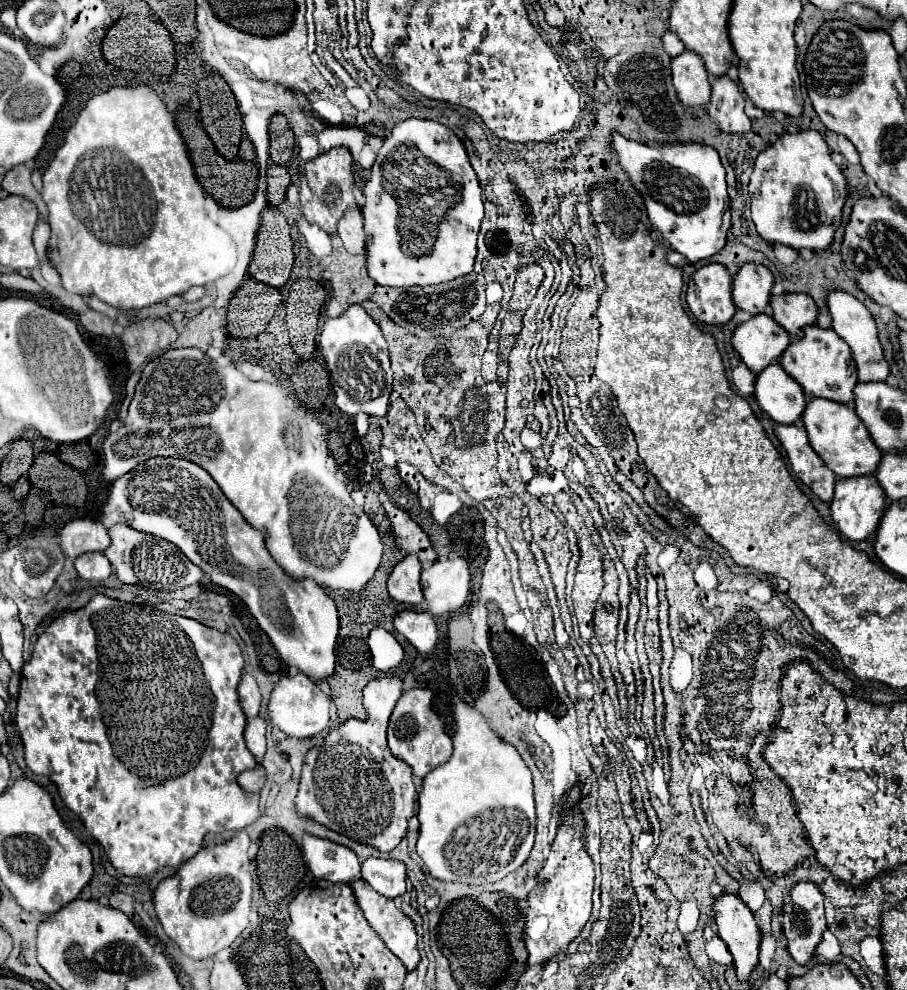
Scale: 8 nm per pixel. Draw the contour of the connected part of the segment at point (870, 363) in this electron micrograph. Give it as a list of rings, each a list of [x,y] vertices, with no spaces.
[[[831,292],[827,296],[827,306],[833,318],[833,330],[851,346],[853,350],[853,360],[857,364],[857,372],[859,372],[859,382],[883,382],[889,376],[889,364],[885,362],[883,356],[883,346],[879,342],[879,332],[877,332],[877,324],[873,314],[865,308],[865,304],[861,304],[855,296],[847,294],[847,292]]]

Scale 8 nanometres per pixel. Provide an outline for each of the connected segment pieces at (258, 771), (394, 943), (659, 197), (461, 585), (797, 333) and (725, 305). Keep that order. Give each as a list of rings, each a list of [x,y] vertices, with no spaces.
[[[257,766],[253,770],[245,770],[241,776],[239,776],[239,786],[243,790],[247,790],[249,794],[255,794],[255,792],[261,792],[263,786],[267,784],[267,772],[263,766]]]
[[[357,880],[351,884],[355,900],[359,904],[359,908],[363,910],[365,920],[371,924],[371,928],[381,936],[381,940],[385,942],[385,946],[407,966],[407,970],[411,972],[413,968],[417,968],[421,956],[417,950],[417,932],[415,932],[415,924],[395,906],[395,902],[391,898],[385,898],[381,894],[377,894],[365,880]]]
[[[613,134],[613,152],[619,156],[621,166],[631,174],[633,186],[647,194],[649,220],[675,252],[687,256],[689,262],[697,262],[717,254],[725,246],[727,232],[731,228],[731,202],[725,184],[725,168],[713,148],[699,144],[663,144],[659,148],[653,148],[627,140],[621,134]]]
[[[441,558],[421,572],[423,596],[433,616],[449,614],[465,606],[469,596],[469,564],[461,558]]]
[[[807,294],[773,296],[771,308],[777,324],[781,324],[793,340],[799,340],[803,336],[803,328],[817,320],[817,304]]]
[[[707,264],[699,268],[687,290],[689,310],[705,324],[725,324],[735,314],[731,298],[733,278],[723,264]]]

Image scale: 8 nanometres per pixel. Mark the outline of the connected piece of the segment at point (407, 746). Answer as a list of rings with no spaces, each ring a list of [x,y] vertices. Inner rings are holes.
[[[429,688],[405,690],[397,700],[389,720],[389,748],[393,756],[401,758],[413,768],[413,774],[425,778],[433,768],[445,764],[453,754],[453,742],[443,722],[443,716],[435,708],[435,694]]]

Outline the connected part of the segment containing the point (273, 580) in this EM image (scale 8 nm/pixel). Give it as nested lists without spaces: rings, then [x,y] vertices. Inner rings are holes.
[[[149,458],[147,462],[141,462],[137,468],[129,470],[125,476],[117,478],[111,484],[107,504],[103,506],[101,522],[105,524],[105,528],[111,528],[115,524],[127,524],[139,532],[173,542],[193,564],[197,564],[203,572],[211,576],[213,584],[233,592],[247,604],[249,612],[271,638],[275,650],[285,664],[299,668],[315,682],[333,674],[335,642],[339,634],[339,616],[335,602],[313,578],[295,580],[289,574],[285,576],[285,570],[271,558],[269,550],[265,548],[265,534],[255,530],[241,516],[241,512],[225,498],[221,488],[201,466],[183,458]]]

